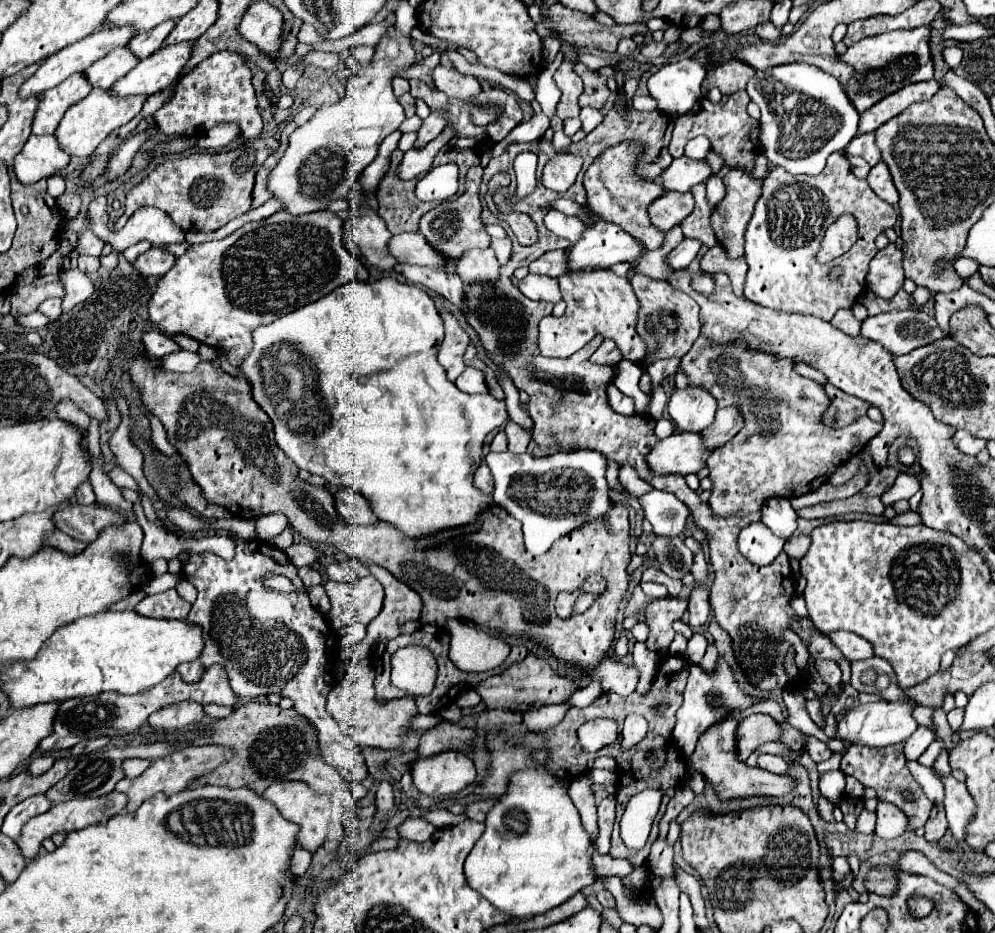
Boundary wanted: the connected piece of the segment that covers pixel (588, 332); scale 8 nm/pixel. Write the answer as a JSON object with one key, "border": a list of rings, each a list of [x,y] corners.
{"border":[[[587,270],[559,276],[559,286],[567,310],[561,318],[543,318],[539,324],[539,350],[543,356],[567,358],[583,348],[591,338],[603,334],[615,340],[625,360],[643,362],[651,352],[637,334],[639,302],[631,290],[629,278],[617,276],[611,270]]]}

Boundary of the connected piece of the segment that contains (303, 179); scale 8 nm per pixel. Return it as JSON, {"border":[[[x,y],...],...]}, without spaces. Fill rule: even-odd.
{"border":[[[391,24],[375,46],[371,62],[349,76],[345,98],[317,110],[309,122],[289,136],[289,146],[271,172],[267,186],[273,198],[283,202],[283,210],[299,216],[325,210],[329,202],[347,196],[353,182],[375,160],[379,144],[405,120],[403,106],[393,96],[391,80],[415,64],[409,36]]]}

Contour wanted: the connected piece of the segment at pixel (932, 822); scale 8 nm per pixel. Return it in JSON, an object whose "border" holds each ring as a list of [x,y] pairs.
{"border":[[[935,804],[931,810],[931,816],[925,824],[925,840],[937,842],[945,836],[947,830],[949,830],[949,826],[947,826],[944,806],[943,804]]]}

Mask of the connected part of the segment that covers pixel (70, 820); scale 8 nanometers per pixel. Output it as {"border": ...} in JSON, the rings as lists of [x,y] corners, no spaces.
{"border":[[[111,792],[107,796],[101,796],[101,798],[87,798],[87,800],[71,800],[71,802],[63,802],[63,804],[55,804],[49,812],[41,814],[41,816],[35,816],[31,818],[23,830],[21,830],[21,836],[17,838],[17,846],[23,854],[23,858],[31,860],[37,856],[37,850],[41,848],[41,842],[45,838],[51,838],[55,832],[73,832],[73,830],[81,830],[85,826],[91,826],[91,824],[99,824],[99,822],[107,822],[107,818],[119,814],[125,810],[125,802],[127,798],[119,792]]]}

